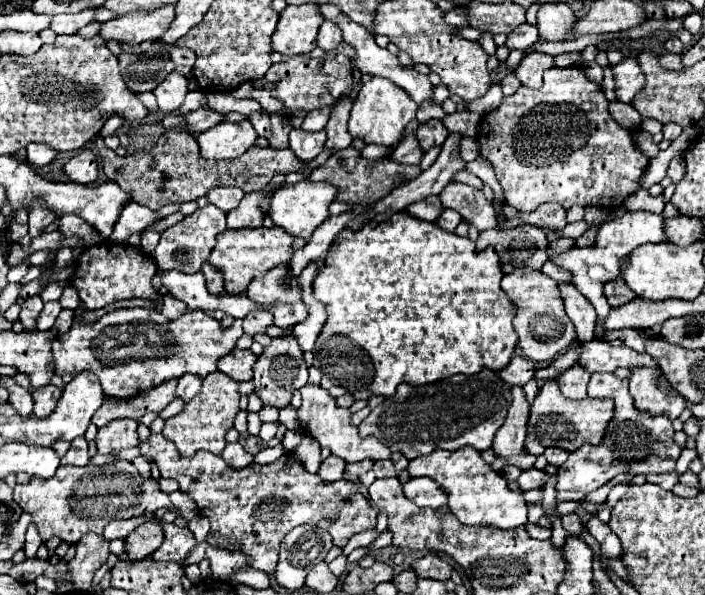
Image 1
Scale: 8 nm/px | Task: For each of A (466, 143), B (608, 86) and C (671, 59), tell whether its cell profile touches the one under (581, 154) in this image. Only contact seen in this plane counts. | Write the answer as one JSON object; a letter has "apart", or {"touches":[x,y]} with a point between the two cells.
{"A":{"touches":[478,145]},"B":{"touches":[603,93]},"C":"apart"}

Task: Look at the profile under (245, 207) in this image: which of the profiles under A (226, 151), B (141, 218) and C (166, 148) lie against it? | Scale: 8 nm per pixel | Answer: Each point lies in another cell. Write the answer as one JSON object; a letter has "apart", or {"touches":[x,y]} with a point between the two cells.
{"A":"apart","B":"apart","C":{"touches":[255,191]}}

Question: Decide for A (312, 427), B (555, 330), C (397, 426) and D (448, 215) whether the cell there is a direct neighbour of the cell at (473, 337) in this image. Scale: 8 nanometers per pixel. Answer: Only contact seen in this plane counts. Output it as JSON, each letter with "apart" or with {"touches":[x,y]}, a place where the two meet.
{"A":{"touches":[327,391]},"B":{"touches":[513,305]},"C":{"touches":[440,380]},"D":{"touches":[443,229]}}

